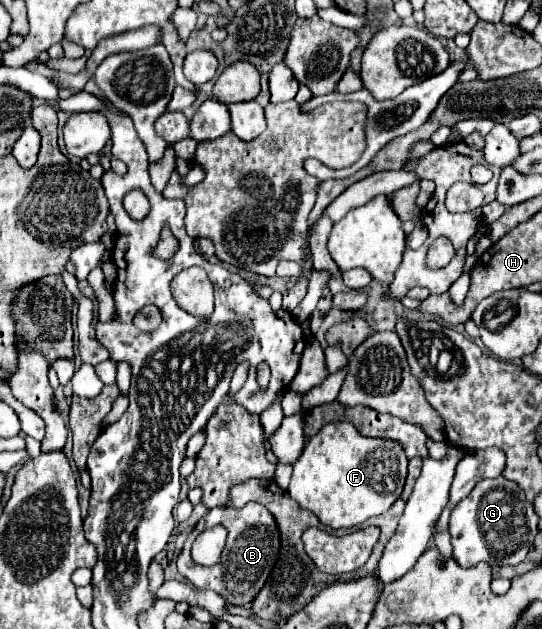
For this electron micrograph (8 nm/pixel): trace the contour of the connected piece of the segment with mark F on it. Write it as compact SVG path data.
M329 423L313 435L293 465L289 495L331 529L347 529L383 515L401 495L407 457L395 441L361 437L349 423Z

